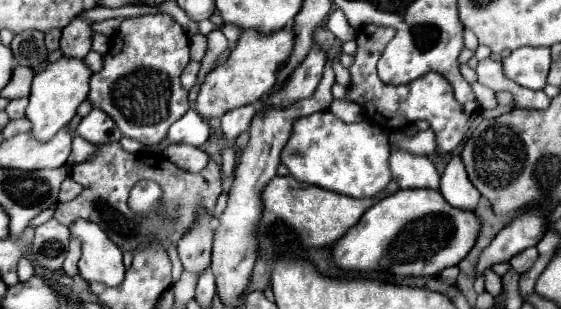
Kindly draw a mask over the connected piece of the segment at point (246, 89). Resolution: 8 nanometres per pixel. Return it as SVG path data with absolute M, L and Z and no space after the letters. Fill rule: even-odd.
M284 28L284 32L278 32L276 36L260 36L260 32L242 32L240 40L232 48L228 60L220 66L216 66L208 76L206 82L200 88L196 110L206 120L214 116L222 116L234 108L256 104L260 102L274 86L278 70L288 60L294 46L292 28Z

